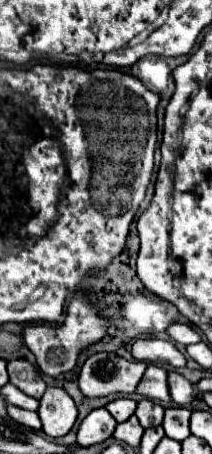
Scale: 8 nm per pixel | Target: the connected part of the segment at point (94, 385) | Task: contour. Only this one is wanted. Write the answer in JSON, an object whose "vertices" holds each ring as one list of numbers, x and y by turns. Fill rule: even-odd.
{"vertices":[[95,353,79,371,79,389,85,397,111,393,133,393,147,369,147,363,127,361,117,353]]}

